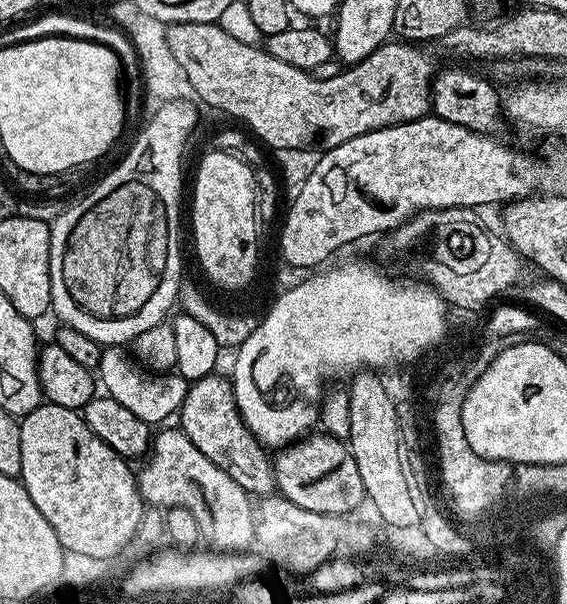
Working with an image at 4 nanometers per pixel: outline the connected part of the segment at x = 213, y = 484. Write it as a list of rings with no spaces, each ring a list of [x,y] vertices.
[[[164,426],[159,429],[152,437],[152,443],[146,453],[145,462],[138,468],[138,483],[140,486],[140,496],[144,499],[145,505],[155,506],[160,510],[169,508],[185,508],[198,518],[201,537],[205,541],[209,540],[211,547],[216,550],[223,550],[225,553],[240,552],[253,547],[255,538],[255,514],[254,504],[250,499],[249,493],[245,492],[242,486],[226,470],[214,466],[194,442],[178,426]]]

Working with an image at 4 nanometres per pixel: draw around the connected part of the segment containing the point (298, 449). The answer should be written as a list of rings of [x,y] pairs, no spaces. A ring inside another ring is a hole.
[[[316,432],[285,445],[272,460],[272,470],[279,495],[302,506],[302,510],[323,516],[347,516],[365,503],[362,474],[358,474],[351,448],[328,433]]]

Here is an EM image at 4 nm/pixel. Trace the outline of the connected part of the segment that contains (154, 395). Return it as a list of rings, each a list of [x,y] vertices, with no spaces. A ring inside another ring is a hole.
[[[107,345],[101,351],[96,372],[103,391],[150,426],[169,421],[166,419],[171,415],[173,417],[179,411],[190,383],[177,372],[159,374],[143,369],[121,345]]]

